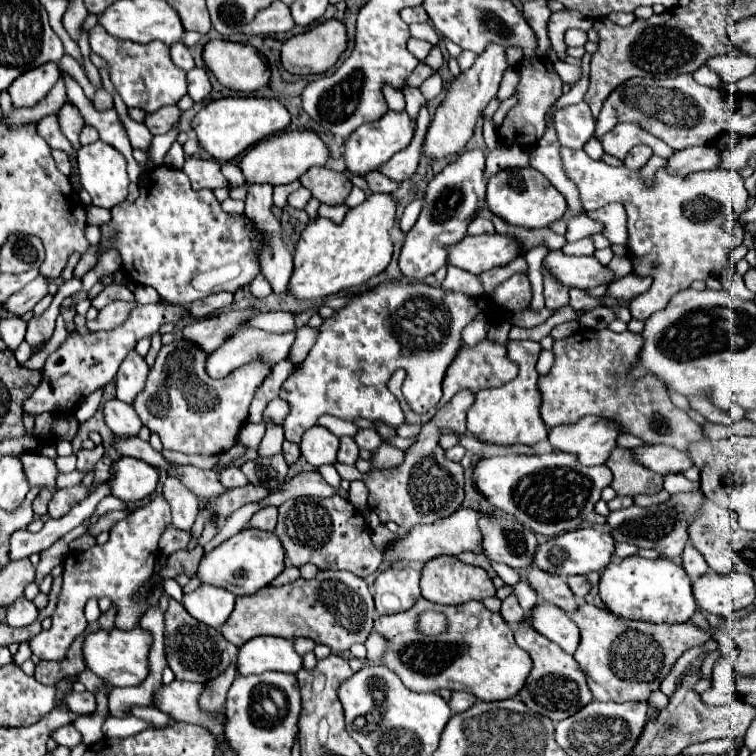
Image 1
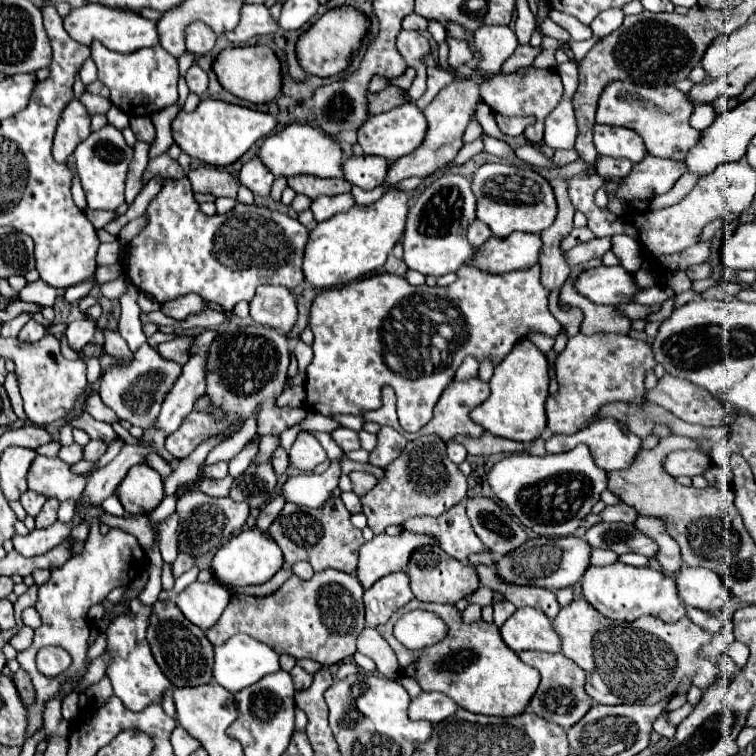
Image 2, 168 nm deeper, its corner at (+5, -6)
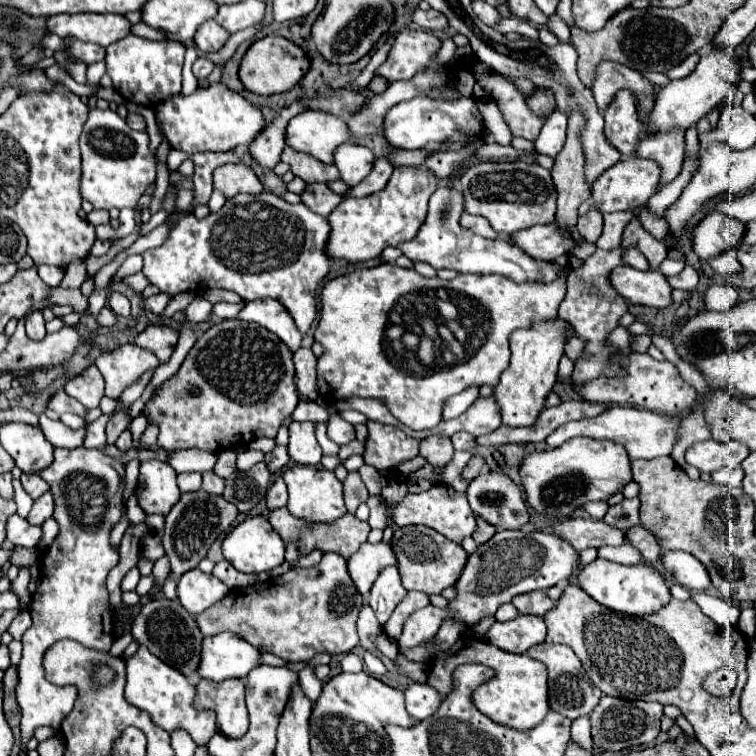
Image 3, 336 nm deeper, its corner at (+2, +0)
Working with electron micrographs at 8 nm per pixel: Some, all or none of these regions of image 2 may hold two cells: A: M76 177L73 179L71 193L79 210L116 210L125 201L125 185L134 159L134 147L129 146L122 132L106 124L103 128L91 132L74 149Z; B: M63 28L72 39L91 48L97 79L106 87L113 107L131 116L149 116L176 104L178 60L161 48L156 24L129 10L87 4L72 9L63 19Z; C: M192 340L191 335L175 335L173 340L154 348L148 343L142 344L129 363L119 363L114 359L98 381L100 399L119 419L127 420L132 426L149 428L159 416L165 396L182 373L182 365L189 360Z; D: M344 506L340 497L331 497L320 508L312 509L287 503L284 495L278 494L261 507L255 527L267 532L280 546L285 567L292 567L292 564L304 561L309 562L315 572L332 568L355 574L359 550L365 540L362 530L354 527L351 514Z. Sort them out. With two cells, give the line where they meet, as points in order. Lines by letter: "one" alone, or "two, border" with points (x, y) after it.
A: two, border (76, 175), (80, 182), (87, 207)
B: two, border (158, 43), (140, 47), (129, 52), (113, 51), (96, 40), (89, 47)
C: two, border (155, 347), (164, 358), (177, 362), (181, 366)
D: two, border (286, 502), (267, 527), (267, 531)

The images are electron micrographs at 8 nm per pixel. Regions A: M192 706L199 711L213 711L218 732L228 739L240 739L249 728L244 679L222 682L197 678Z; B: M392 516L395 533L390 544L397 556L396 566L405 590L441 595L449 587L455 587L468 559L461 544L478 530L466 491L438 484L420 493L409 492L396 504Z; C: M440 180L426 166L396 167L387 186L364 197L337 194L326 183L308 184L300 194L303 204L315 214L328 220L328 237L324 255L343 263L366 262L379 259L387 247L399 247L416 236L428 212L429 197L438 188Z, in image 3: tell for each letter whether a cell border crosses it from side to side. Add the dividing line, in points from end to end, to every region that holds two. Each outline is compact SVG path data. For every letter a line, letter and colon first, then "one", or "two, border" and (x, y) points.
A: one
B: two, border (395, 526), (424, 524), (460, 545)
C: two, border (346, 196), (335, 207), (326, 217)

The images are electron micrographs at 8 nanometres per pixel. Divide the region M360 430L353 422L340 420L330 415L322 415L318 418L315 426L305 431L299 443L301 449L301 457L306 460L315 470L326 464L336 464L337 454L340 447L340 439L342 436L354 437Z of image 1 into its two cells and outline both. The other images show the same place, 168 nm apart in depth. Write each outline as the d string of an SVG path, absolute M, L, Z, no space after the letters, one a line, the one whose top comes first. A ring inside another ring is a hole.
M322 415L322 418L318 418L316 425L327 428L340 439L342 436L354 437L360 430L353 422L340 420L330 415Z
M320 425L305 431L299 443L301 457L315 470L326 464L336 464L339 447L340 438Z

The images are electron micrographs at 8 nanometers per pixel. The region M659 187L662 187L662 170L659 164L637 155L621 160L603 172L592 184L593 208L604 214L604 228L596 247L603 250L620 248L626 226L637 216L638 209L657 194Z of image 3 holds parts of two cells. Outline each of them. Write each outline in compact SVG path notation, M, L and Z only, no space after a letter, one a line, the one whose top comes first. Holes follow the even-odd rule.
M634 156L621 160L611 166L609 170L603 172L595 183L592 184L593 208L599 210L604 215L618 211L638 211L647 200L657 194L659 187L662 187L662 170L659 164L649 159Z
M618 211L604 215L604 228L596 242L596 247L603 250L618 249L622 245L626 226L637 216L636 211Z

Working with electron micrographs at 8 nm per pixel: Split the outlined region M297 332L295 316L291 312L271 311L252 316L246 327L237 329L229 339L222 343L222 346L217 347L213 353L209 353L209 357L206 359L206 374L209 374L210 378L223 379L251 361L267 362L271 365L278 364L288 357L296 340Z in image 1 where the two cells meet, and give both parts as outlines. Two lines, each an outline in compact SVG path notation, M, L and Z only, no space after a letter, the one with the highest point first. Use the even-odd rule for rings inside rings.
M265 312L252 316L246 327L261 328L278 334L296 329L295 316L291 312Z
M254 327L237 329L234 334L230 335L229 339L222 343L222 346L217 347L213 353L209 353L209 357L206 359L206 374L209 374L210 378L223 379L251 361L267 362L271 365L278 364L288 357L296 340L297 332L298 328L281 334Z

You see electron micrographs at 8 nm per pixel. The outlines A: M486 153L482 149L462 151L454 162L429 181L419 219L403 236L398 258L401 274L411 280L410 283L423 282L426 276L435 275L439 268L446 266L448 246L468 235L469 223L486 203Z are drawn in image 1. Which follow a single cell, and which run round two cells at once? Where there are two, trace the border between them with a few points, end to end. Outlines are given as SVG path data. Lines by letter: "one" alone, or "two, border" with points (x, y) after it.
A: one

